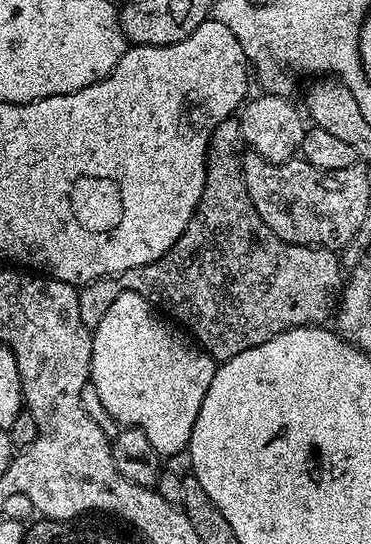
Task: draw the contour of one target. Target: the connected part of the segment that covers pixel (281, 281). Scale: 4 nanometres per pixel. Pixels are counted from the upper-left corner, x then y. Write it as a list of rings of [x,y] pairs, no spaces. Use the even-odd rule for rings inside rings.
[[[231,117],[224,121],[220,121],[220,125],[216,125],[216,129],[210,133],[210,144],[206,150],[206,180],[204,181],[204,189],[202,190],[200,201],[196,205],[196,209],[192,213],[192,217],[184,229],[184,233],[180,233],[180,237],[177,241],[174,242],[160,258],[156,261],[152,261],[148,265],[137,267],[136,269],[128,269],[127,271],[122,271],[118,275],[105,275],[102,279],[93,279],[91,283],[81,284],[81,286],[78,287],[80,321],[84,321],[86,327],[91,329],[98,327],[100,325],[100,320],[104,317],[104,313],[108,313],[109,307],[112,306],[112,301],[116,301],[116,297],[120,297],[120,293],[124,293],[125,291],[140,293],[140,297],[147,299],[155,309],[165,313],[171,320],[177,321],[183,328],[188,329],[189,334],[193,336],[202,350],[208,352],[219,364],[224,364],[232,357],[236,357],[248,349],[264,345],[264,341],[268,341],[272,337],[276,337],[288,329],[292,329],[293,327],[322,325],[327,322],[326,318],[328,318],[329,315],[331,318],[332,312],[339,302],[340,292],[344,286],[344,267],[342,271],[341,265],[338,264],[337,257],[334,256],[337,254],[335,254],[331,248],[305,247],[304,245],[289,243],[280,237],[276,237],[276,233],[272,233],[272,229],[268,229],[268,225],[264,225],[260,213],[256,213],[256,205],[252,205],[252,197],[248,197],[248,185],[244,185],[242,160],[240,158],[243,151],[244,144],[242,142],[242,134],[240,133],[240,125],[238,124],[237,118]]]

